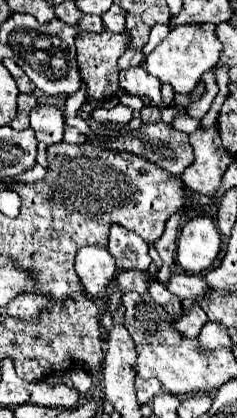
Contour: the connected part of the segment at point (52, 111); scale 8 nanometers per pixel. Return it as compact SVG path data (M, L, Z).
M37 104L29 116L31 116L31 128L35 130L35 136L39 142L45 142L49 146L63 140L65 120L57 106Z

